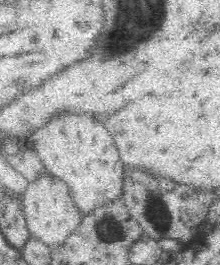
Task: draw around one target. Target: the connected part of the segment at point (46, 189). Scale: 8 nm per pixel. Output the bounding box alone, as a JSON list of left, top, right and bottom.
[17,173,83,243]

